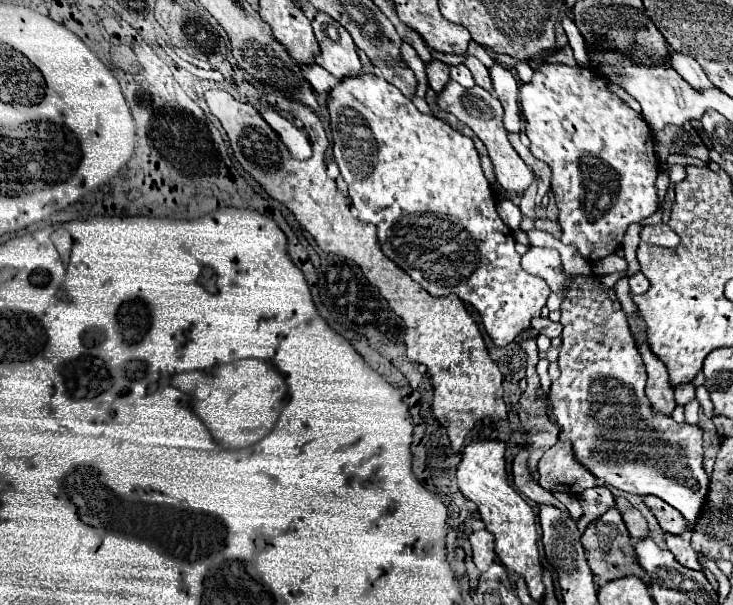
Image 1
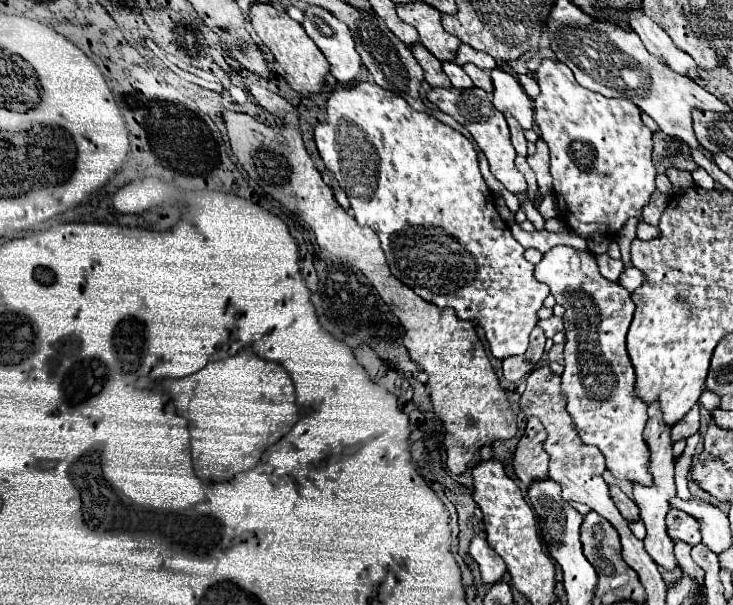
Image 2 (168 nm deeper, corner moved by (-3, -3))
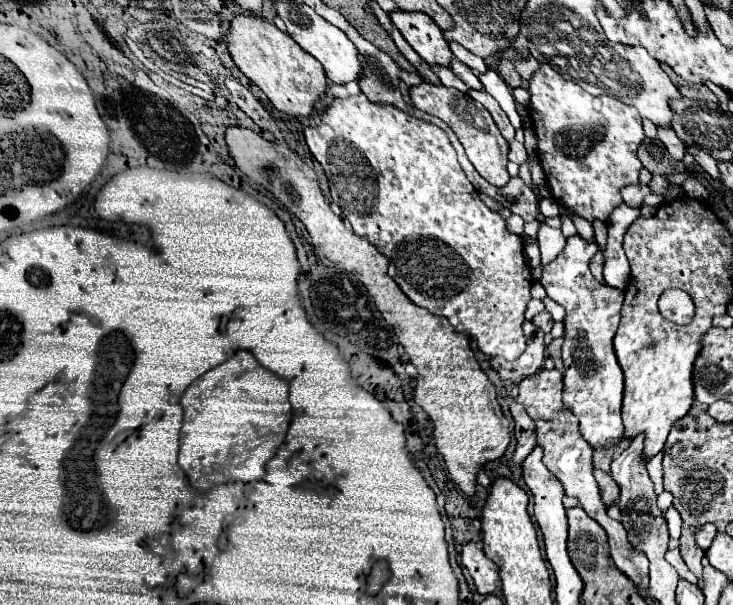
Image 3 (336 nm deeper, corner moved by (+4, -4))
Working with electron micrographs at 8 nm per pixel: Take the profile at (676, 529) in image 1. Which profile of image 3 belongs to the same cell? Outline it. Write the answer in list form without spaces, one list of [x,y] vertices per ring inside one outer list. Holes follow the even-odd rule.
[[[707,523],[707,525],[699,527],[699,529],[697,529],[697,545],[707,551],[707,549],[711,547],[715,535],[717,535],[717,527],[715,527],[713,523]]]

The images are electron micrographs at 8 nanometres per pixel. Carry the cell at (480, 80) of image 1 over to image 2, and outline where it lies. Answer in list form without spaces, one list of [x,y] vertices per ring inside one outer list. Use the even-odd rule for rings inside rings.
[[[464,64],[462,68],[464,68],[466,74],[472,78],[474,86],[478,86],[478,88],[482,88],[482,90],[486,90],[486,92],[492,92],[492,90],[494,90],[488,72],[484,72],[482,68],[478,68],[478,66],[474,66],[474,64]]]

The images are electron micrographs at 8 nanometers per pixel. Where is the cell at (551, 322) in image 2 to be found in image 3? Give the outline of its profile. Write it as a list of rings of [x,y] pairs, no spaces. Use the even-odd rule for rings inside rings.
[[[547,311],[537,313],[537,315],[533,317],[533,323],[535,323],[539,329],[543,329],[545,333],[549,333],[549,331],[551,331],[551,327],[553,327],[553,319],[551,319],[551,315],[549,315]]]

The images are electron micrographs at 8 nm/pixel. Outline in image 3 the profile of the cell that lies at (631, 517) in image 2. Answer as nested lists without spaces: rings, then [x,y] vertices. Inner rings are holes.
[[[595,469],[593,473],[595,473],[595,479],[597,479],[597,483],[599,483],[601,501],[603,501],[605,505],[615,503],[615,501],[617,501],[617,495],[619,495],[619,487],[617,487],[617,483],[613,481],[613,477],[611,477],[609,473],[601,471],[601,469]]]

